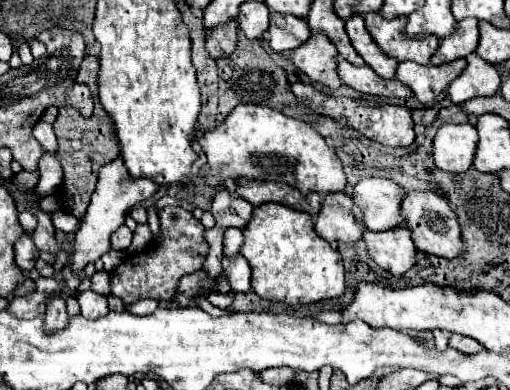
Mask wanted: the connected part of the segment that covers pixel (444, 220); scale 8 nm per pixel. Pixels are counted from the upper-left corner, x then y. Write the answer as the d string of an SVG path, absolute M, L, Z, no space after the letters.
M410 192L402 202L402 214L406 216L406 226L412 230L412 240L420 252L440 258L462 256L464 244L460 236L460 224L444 196L438 192Z

